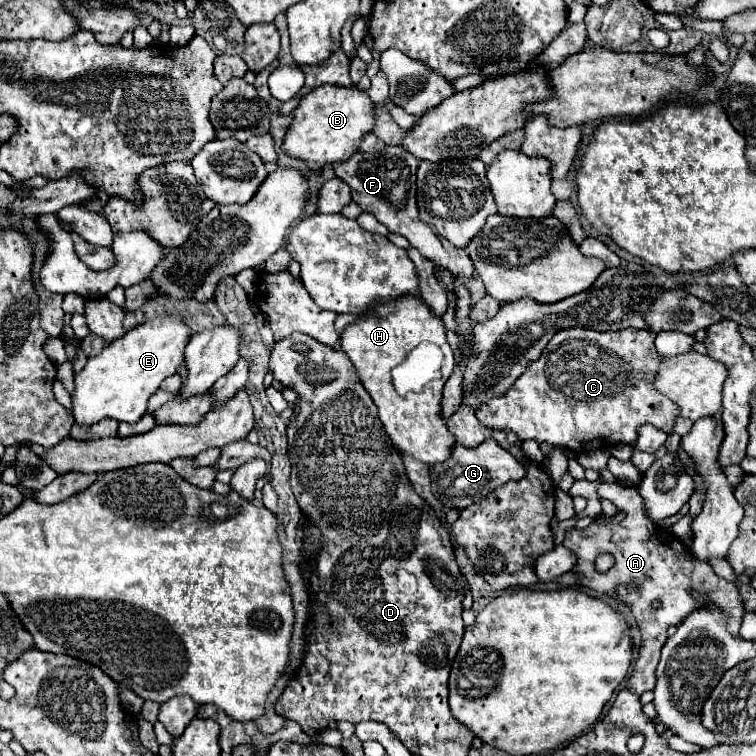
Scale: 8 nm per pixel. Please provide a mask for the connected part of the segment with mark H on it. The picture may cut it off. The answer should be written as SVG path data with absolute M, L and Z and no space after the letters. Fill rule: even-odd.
M402 296L396 302L378 304L368 308L362 320L358 320L352 326L346 326L340 334L340 346L352 360L360 382L372 396L374 404L378 406L378 416L392 438L394 446L402 454L410 454L418 462L432 468L434 464L442 464L450 458L450 452L454 448L454 434L448 430L446 420L442 416L440 400L442 400L442 386L450 378L452 366L454 366L454 352L450 344L446 342L446 330L438 316L430 312L430 308L418 300L416 296ZM420 342L434 342L444 352L444 368L442 378L436 382L430 382L430 386L424 388L420 394L406 394L400 396L392 384L392 368L402 364L412 348L416 348Z

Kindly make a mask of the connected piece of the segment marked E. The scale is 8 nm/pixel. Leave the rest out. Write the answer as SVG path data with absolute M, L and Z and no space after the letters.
M166 314L132 328L120 340L106 346L98 356L88 358L84 370L74 376L74 420L78 424L94 424L102 418L136 422L146 412L146 402L158 390L160 382L184 366L184 348L190 336L192 330L180 314Z

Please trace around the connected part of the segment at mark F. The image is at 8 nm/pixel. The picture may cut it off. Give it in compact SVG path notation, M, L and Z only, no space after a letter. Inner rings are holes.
M386 146L384 148L384 162L380 154L364 154L356 152L350 160L334 164L334 172L352 188L352 200L362 206L364 212L376 216L378 222L388 226L390 232L398 232L408 238L408 242L420 250L420 254L432 260L436 266L450 270L454 276L470 278L474 274L474 266L470 256L464 250L446 250L434 230L418 218L416 208L416 170L418 158L406 152L402 146ZM456 252L456 256L452 256Z

